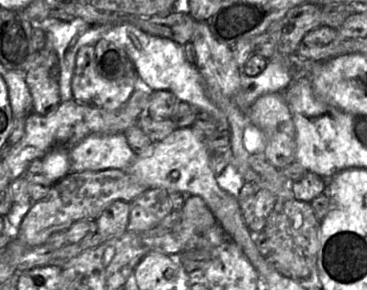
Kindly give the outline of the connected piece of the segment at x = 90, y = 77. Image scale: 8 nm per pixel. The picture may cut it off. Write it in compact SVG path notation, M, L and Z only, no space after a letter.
M86 45L79 49L76 56L75 69L71 81L73 99L97 108L113 111L121 108L139 86L139 79L135 76L123 76L109 80L103 78L96 69L94 46Z

